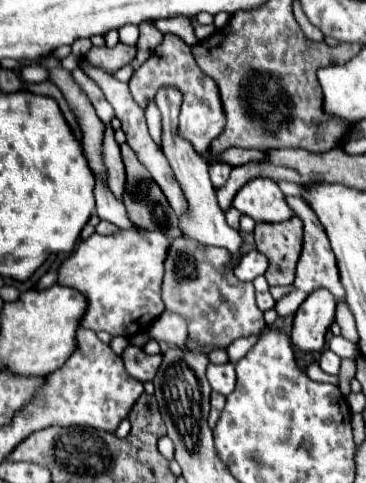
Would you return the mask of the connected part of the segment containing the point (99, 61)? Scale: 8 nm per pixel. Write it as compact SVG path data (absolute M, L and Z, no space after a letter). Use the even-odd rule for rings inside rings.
M117 43L115 47L91 47L91 51L85 55L85 61L89 61L95 67L105 69L109 75L113 75L123 65L131 63L131 59L137 55L137 49L133 45Z

